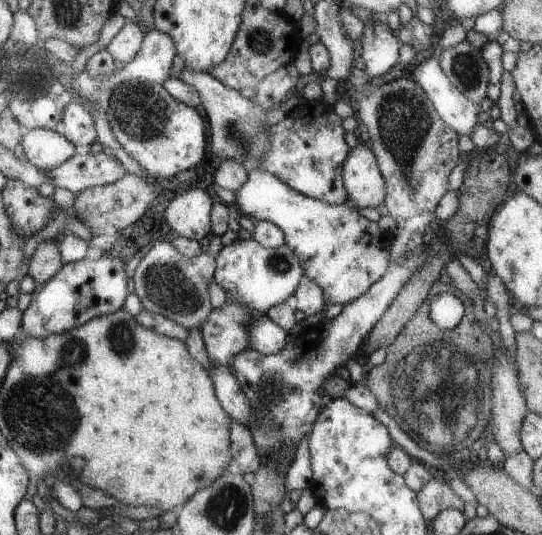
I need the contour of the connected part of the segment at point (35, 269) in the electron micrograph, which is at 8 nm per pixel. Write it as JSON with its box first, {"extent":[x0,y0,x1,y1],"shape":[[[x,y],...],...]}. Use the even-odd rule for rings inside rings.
{"extent":[28,242,64,287],"shape":[[[40,242],[30,260],[28,275],[34,279],[37,287],[49,281],[63,267],[64,263],[55,243]]]}

